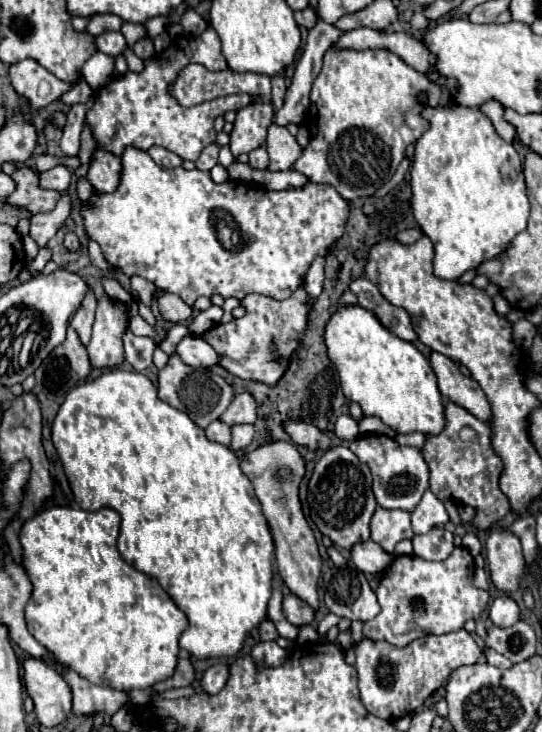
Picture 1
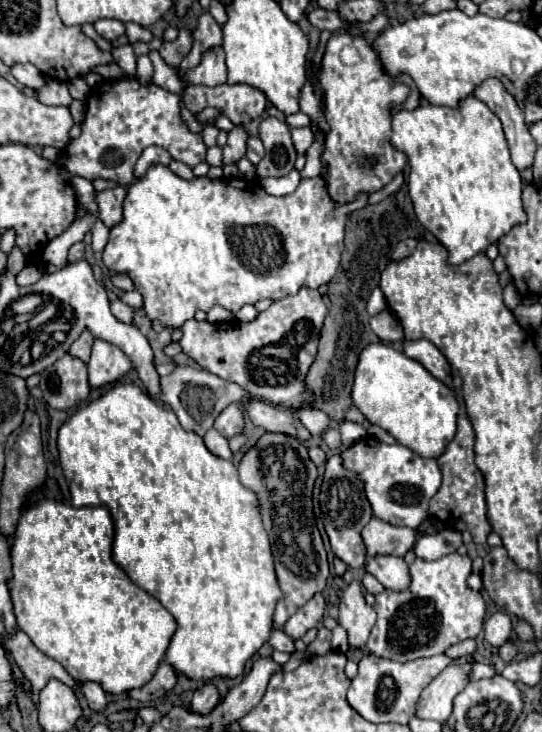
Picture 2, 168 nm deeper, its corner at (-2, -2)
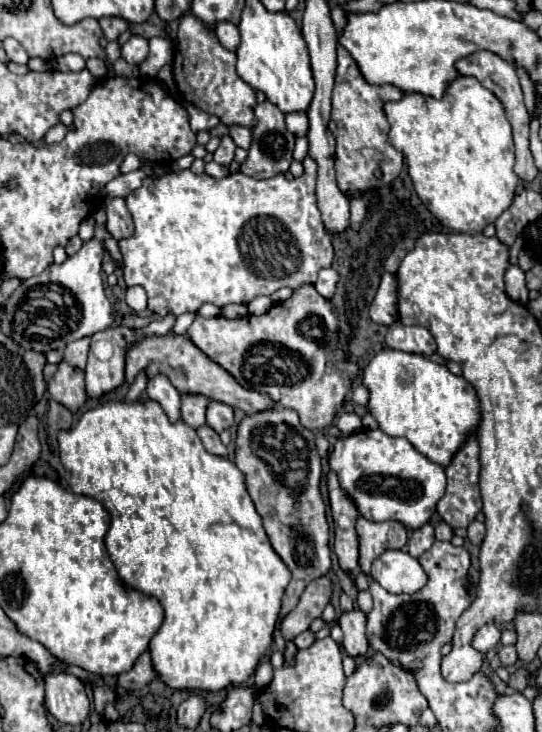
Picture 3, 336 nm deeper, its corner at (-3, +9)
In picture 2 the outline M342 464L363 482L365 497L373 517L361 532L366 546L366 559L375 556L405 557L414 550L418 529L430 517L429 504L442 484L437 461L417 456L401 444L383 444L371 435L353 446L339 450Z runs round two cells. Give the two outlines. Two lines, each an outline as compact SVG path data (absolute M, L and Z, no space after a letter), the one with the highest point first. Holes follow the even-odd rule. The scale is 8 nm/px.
M371 435L358 440L353 446L342 448L339 454L344 467L363 482L373 517L418 532L423 521L430 517L430 500L442 484L442 472L436 460L417 456L401 444L383 444Z
M372 517L361 532L366 546L366 559L375 556L405 557L414 550L418 532L405 526L393 526L384 520Z

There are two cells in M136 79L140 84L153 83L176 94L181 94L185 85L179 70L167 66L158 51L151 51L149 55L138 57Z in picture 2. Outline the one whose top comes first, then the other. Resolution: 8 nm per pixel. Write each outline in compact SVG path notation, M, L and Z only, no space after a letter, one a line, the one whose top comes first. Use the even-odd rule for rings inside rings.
M151 51L149 55L154 67L152 83L160 86L160 88L163 88L164 90L168 90L168 92L181 94L185 82L183 76L180 75L179 70L167 66L158 51Z
M150 55L139 56L137 60L136 79L140 84L151 84L154 75L154 67Z

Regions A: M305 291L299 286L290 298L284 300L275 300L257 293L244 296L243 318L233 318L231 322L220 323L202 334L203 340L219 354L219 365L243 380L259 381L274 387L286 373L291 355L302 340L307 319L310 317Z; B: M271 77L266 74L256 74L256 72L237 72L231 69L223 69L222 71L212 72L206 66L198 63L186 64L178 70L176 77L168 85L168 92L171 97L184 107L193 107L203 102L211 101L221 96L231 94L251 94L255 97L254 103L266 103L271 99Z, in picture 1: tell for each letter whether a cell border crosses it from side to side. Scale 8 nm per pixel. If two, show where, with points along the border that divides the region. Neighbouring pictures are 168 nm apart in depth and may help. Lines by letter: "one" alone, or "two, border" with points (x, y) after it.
A: one
B: one

